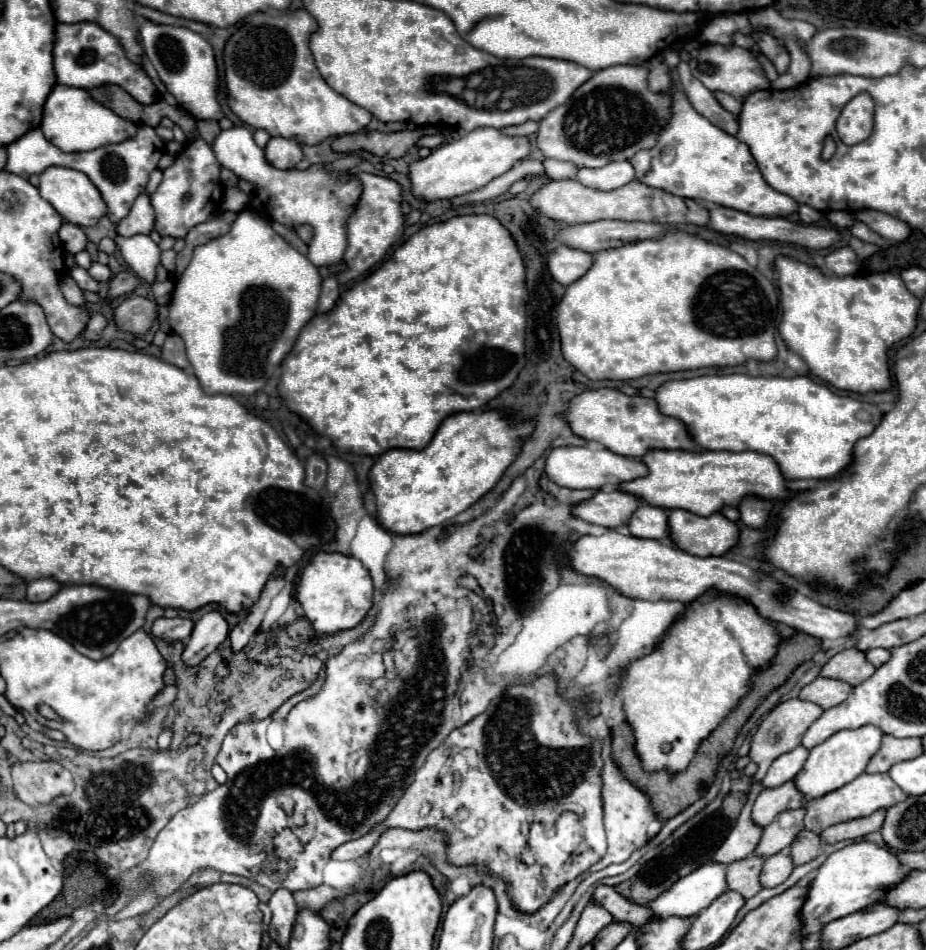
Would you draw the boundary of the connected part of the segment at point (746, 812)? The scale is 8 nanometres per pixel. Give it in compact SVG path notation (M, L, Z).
M754 783L750 787L750 793L748 793L748 801L734 825L734 829L730 831L728 839L722 843L722 847L718 849L718 853L714 855L716 861L722 861L722 863L732 863L732 861L738 861L738 859L744 859L748 855L754 853L756 845L760 843L760 837L762 837L762 827L756 825L752 821L752 805L758 797L758 793L764 789L762 783Z

